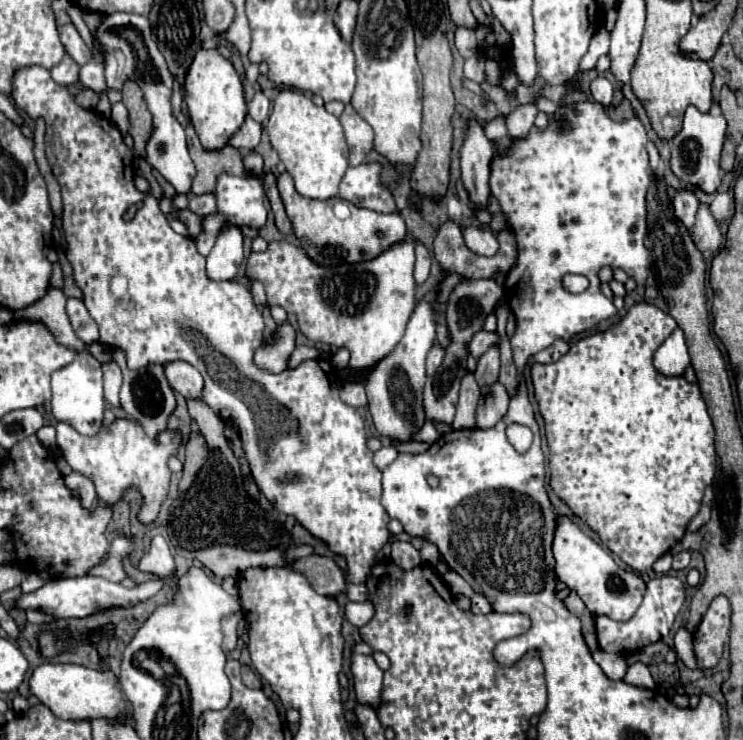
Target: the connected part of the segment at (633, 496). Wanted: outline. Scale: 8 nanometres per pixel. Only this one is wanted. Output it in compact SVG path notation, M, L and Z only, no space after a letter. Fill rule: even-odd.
M641 302L641 304L635 304L617 326L611 326L605 332L597 332L593 336L581 338L577 344L571 346L571 350L565 356L561 356L561 360L557 360L553 364L535 364L531 368L535 398L539 404L539 412L545 420L545 434L547 434L547 444L549 444L549 452L551 452L549 454L549 468L551 468L553 492L573 510L575 516L579 516L593 532L597 532L601 542L613 554L617 554L627 566L631 566L637 572L649 570L651 564L659 556L669 552L671 546L675 546L683 538L687 524L699 512L703 492L713 482L713 474L715 474L715 446L713 446L715 430L713 430L711 418L707 414L707 406L703 402L699 386L689 384L683 376L665 376L659 370L655 370L655 366L653 366L655 350L659 348L659 344L663 344L663 340L675 328L677 328L677 322L669 314L665 314L663 310L659 310L653 304Z

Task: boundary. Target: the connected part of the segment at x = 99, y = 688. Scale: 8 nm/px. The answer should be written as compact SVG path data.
M39 664L29 678L29 692L45 704L57 718L63 720L93 720L93 718L115 718L119 714L131 714L131 706L125 700L119 682L111 670L99 672L79 664Z

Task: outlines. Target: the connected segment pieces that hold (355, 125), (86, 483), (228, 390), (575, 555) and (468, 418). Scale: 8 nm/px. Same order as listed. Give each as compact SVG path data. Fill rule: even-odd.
M345 104L343 114L339 116L343 130L345 130L345 138L349 144L349 164L357 166L365 160L365 156L371 152L373 148L373 128L353 110L351 104Z
M71 472L71 474L65 478L65 482L69 482L71 486L75 486L75 488L79 490L85 508L93 506L93 502L99 500L99 496L97 496L97 492L95 492L95 484L93 484L91 478L87 478L87 476L79 474L79 472Z
M29 66L29 68L21 68L15 76L15 82L13 82L13 102L19 110L27 112L33 120L37 118L45 118L47 122L47 140L51 142L51 152L55 156L55 164L53 164L53 176L57 178L59 186L61 186L61 194L63 194L63 204L65 204L65 210L63 210L63 230L65 230L65 240L67 240L67 258L73 266L73 276L75 276L75 282L77 286L81 288L83 292L83 302L91 314L91 318L97 322L99 326L99 344L107 346L107 348L119 348L123 354L125 354L125 360L127 360L127 366L129 368L143 368L145 364L167 364L167 362L173 362L173 360L185 360L189 362L191 366L195 366L203 378L205 378L205 392L203 392L203 400L209 404L209 408L213 412L217 412L217 416L221 416L225 422L229 422L231 426L235 426L239 430L239 436L243 440L243 450L245 450L245 456L249 460L249 466L251 466L251 474L259 486L259 490L265 494L265 498L269 502L273 502L273 506L283 512L283 514L289 514L293 516L311 536L315 536L317 540L325 542L335 554L343 556L345 562L347 562L347 570L343 570L345 574L345 582L347 584L365 584L373 564L375 564L375 556L377 552L389 542L391 534L387 530L387 524L389 524L389 514L385 512L385 508L381 506L381 472L375 468L373 464L373 452L367 448L367 436L365 436L365 424L361 420L361 416L355 412L355 408L347 406L345 402L341 402L339 398L339 386L341 386L341 376L335 368L331 368L329 364L325 362L319 362L319 360L307 360L303 362L299 368L295 370L285 370L277 376L273 374L267 374L263 372L261 368L257 368L253 364L253 354L255 350L259 348L261 340L263 340L263 316L261 312L257 310L255 302L253 302L253 296L251 296L251 290L241 284L241 282L235 282L235 280L227 280L227 282L215 282L215 280L209 280L207 274L205 274L205 256L201 256L195 248L195 242L193 240L187 240L183 236L179 236L177 232L173 232L169 220L165 218L165 214L159 210L159 202L149 196L149 194L143 194L143 192L137 192L135 184L133 184L133 178L135 178L135 164L133 164L133 154L131 150L127 148L127 144L123 142L123 136L121 132L117 130L117 126L103 118L103 116L97 116L95 112L91 110L85 110L81 108L75 98L59 84L55 84L53 78L45 78L45 68L41 66ZM135 202L143 202L143 210L135 214L133 220L125 222L123 220L123 214L127 212L127 208ZM275 430L279 432L279 436L273 440L273 444L269 446L269 434L275 434Z
M559 518L555 540L553 540L553 556L555 556L555 572L557 578L575 590L585 606L595 616L609 616L613 620L629 620L645 594L645 582L635 572L621 570L611 554L607 554L595 540L591 540L581 528L577 528L569 518Z
M467 374L461 380L461 392L459 392L459 402L457 402L457 414L453 420L453 428L475 428L475 408L481 396L481 388L475 380L473 374Z

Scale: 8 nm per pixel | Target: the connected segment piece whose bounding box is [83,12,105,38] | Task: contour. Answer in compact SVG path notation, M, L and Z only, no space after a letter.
M83 12L83 20L85 20L85 24L89 26L89 30L93 32L93 38L95 38L95 32L97 32L97 28L99 28L99 24L103 22L103 14L99 14L99 12Z

